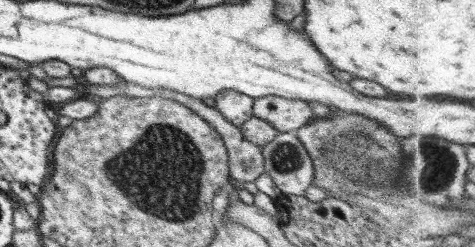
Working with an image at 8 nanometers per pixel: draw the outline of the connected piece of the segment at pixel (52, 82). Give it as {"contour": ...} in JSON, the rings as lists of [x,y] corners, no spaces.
{"contour":[[[46,76],[43,82],[50,88],[52,87],[68,87],[74,88],[77,92],[91,94],[91,97],[97,99],[110,99],[110,97],[115,97],[115,95],[125,95],[125,97],[134,97],[134,98],[152,98],[155,96],[159,96],[163,99],[170,99],[180,103],[180,105],[184,105],[188,107],[188,109],[192,109],[194,113],[196,113],[199,117],[202,117],[210,126],[212,126],[218,134],[222,137],[223,143],[227,148],[228,159],[229,159],[229,175],[231,178],[231,182],[237,185],[243,181],[252,181],[258,179],[262,173],[265,172],[264,161],[262,157],[261,147],[258,145],[254,145],[254,143],[250,143],[250,141],[246,141],[244,137],[242,137],[242,133],[240,133],[241,129],[236,126],[228,123],[226,119],[222,117],[222,114],[218,113],[215,108],[209,107],[205,105],[201,100],[194,99],[188,97],[188,95],[182,95],[181,93],[176,93],[174,90],[170,91],[167,89],[160,88],[145,88],[140,85],[136,85],[133,83],[129,83],[121,86],[97,86],[92,84],[91,86],[80,85],[80,80],[71,77],[63,77],[62,79],[54,79],[53,77]]]}

